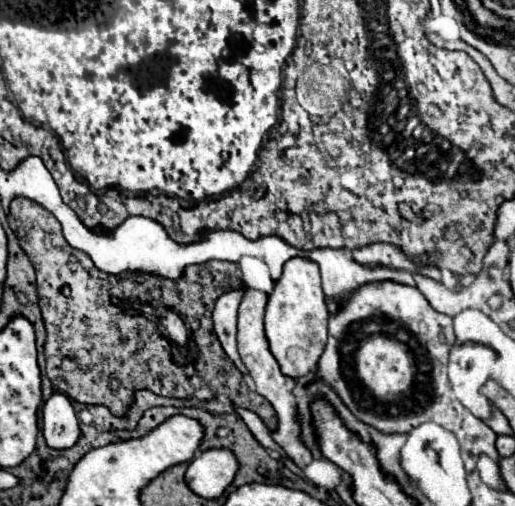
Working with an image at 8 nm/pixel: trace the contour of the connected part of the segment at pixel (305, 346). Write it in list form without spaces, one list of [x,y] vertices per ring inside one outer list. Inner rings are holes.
[[[290,259],[284,265],[282,277],[274,285],[274,293],[268,297],[266,307],[266,339],[270,351],[278,361],[282,375],[302,379],[316,371],[318,359],[326,347],[326,327],[328,327],[328,307],[320,283],[318,265],[308,259]]]

